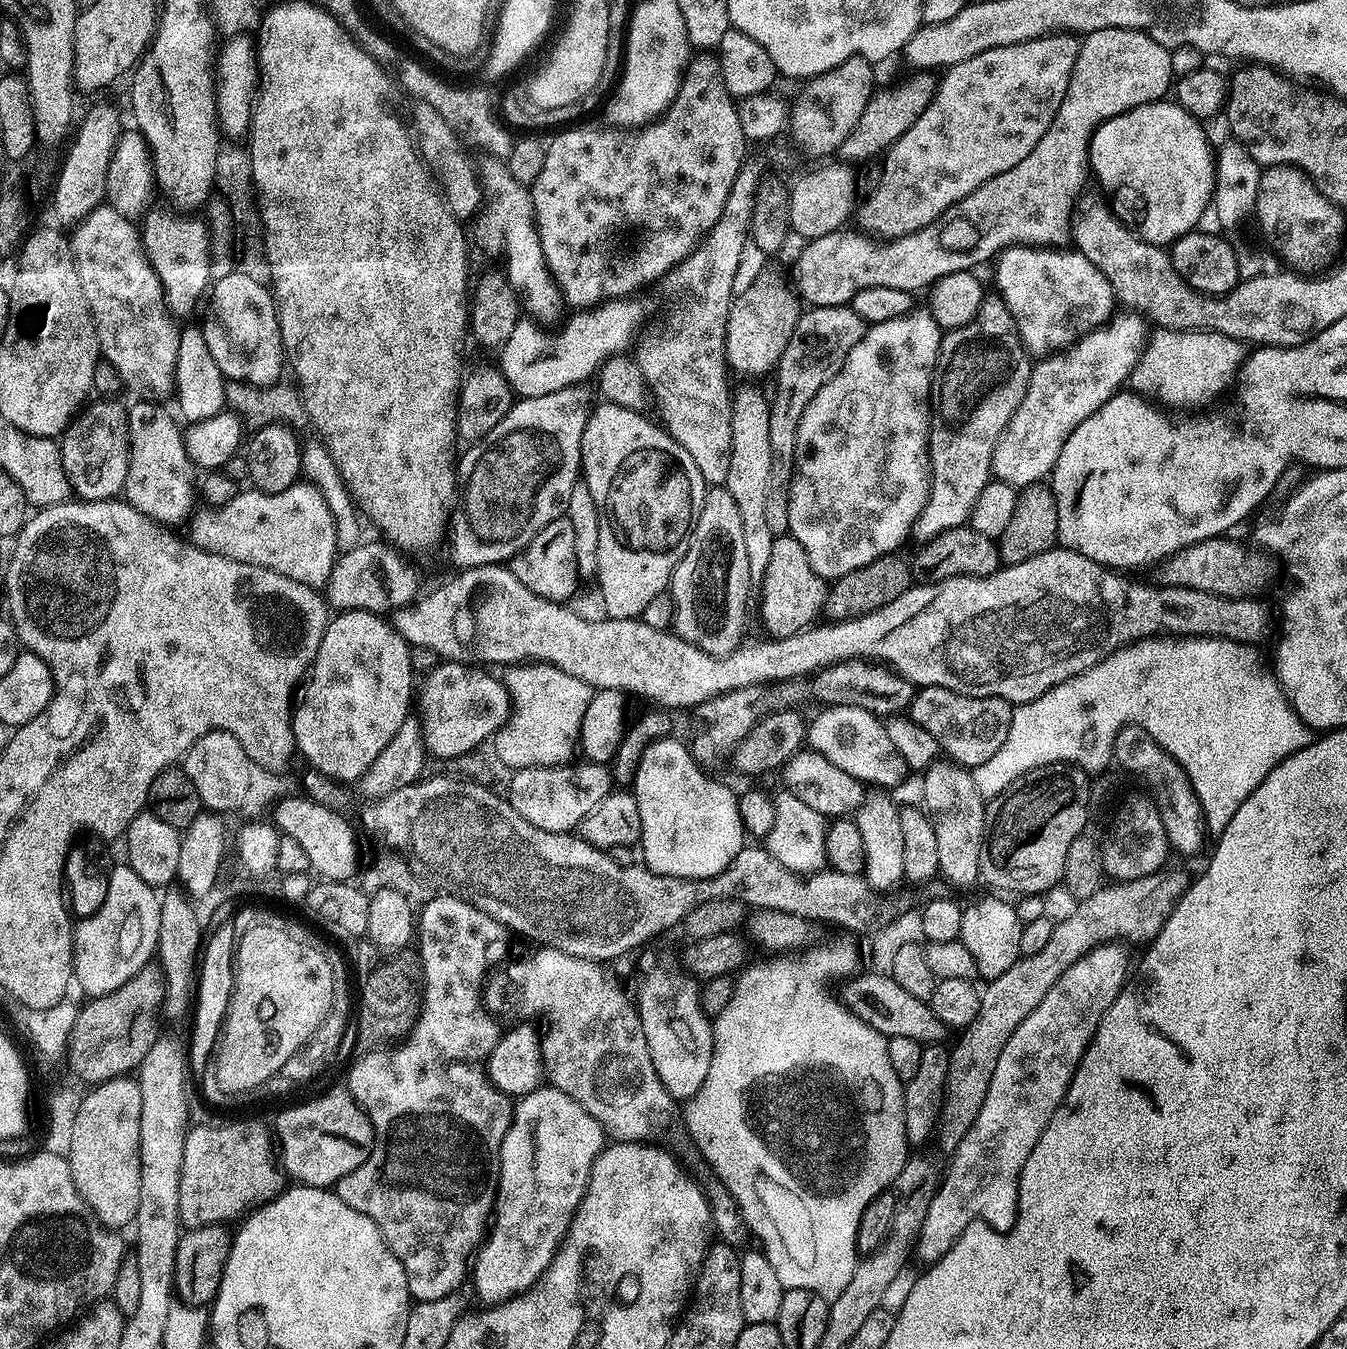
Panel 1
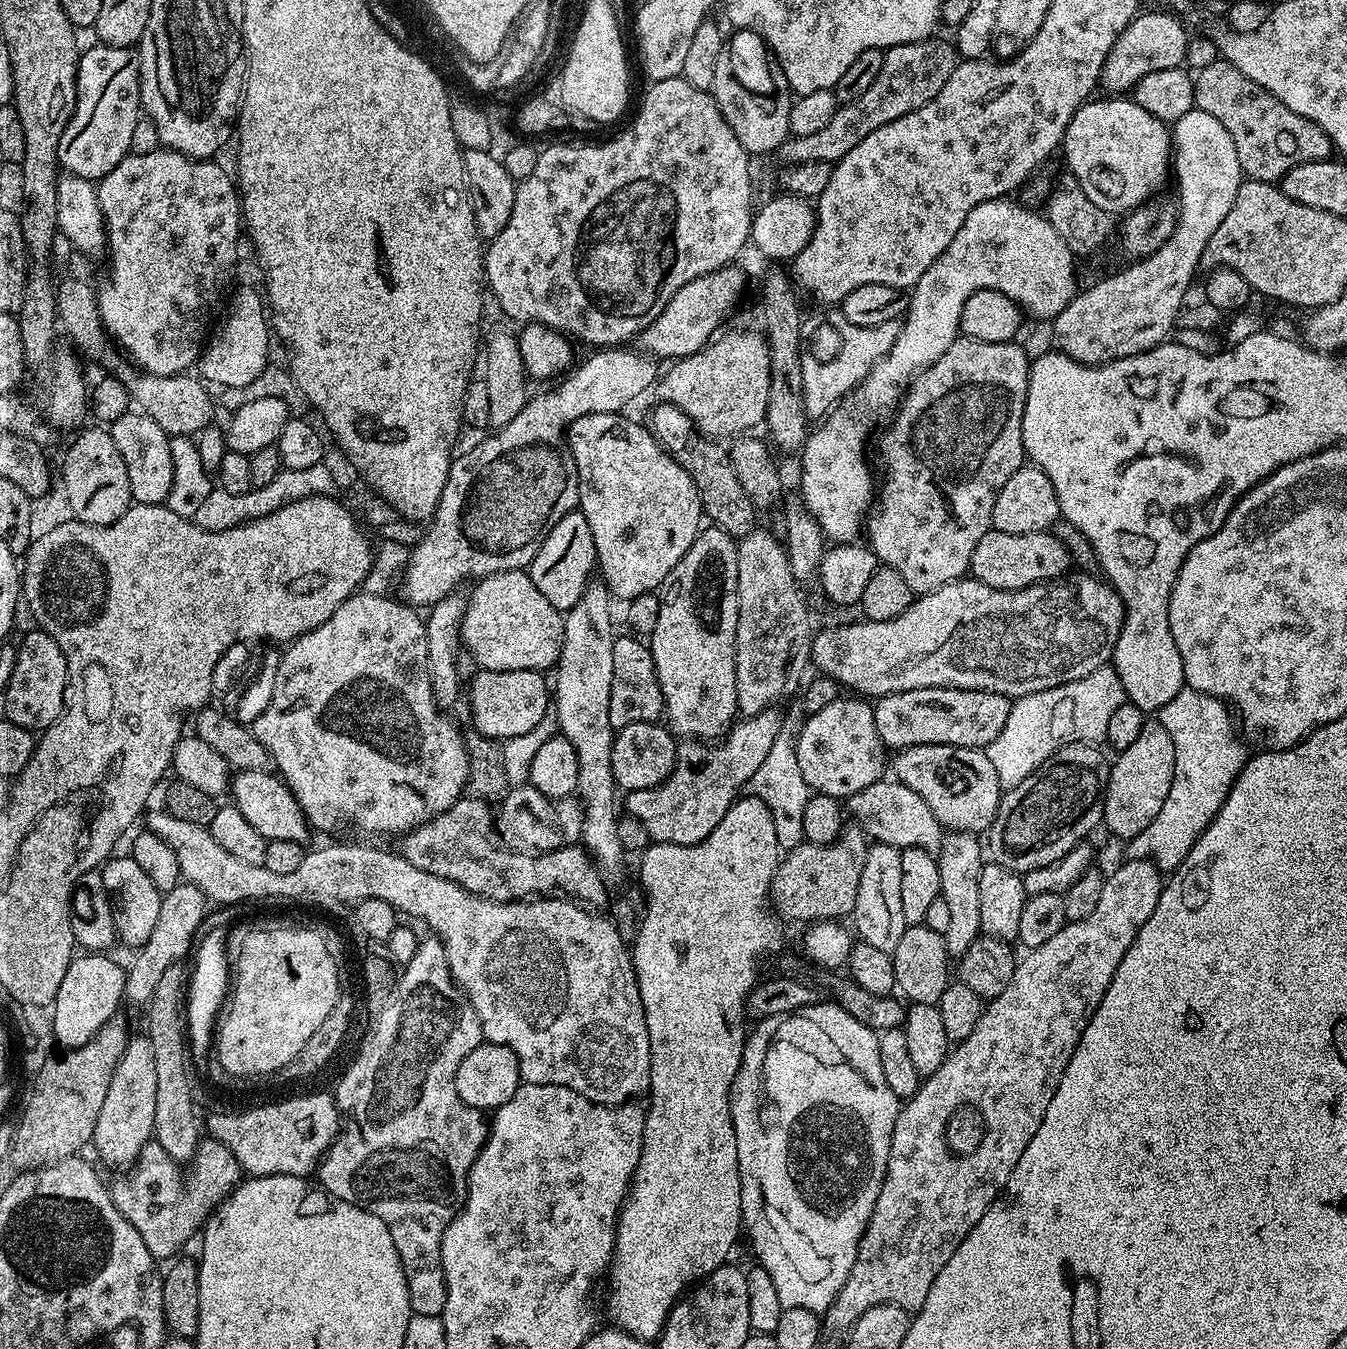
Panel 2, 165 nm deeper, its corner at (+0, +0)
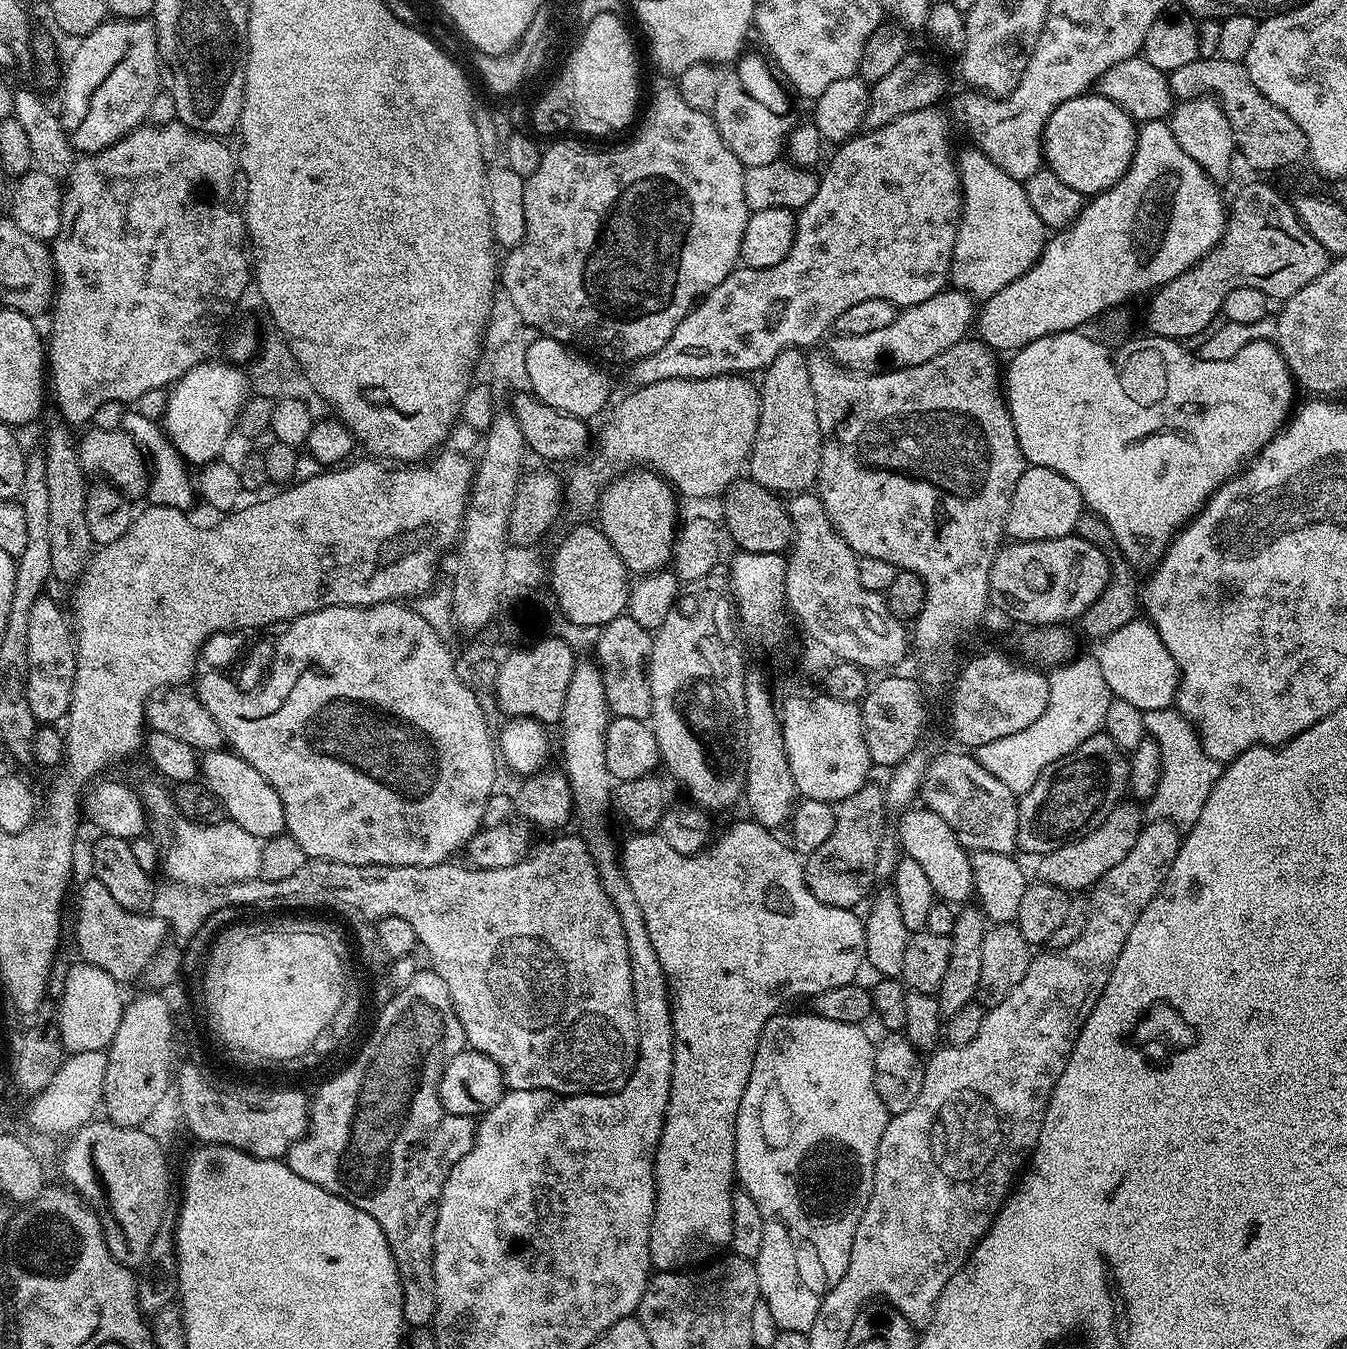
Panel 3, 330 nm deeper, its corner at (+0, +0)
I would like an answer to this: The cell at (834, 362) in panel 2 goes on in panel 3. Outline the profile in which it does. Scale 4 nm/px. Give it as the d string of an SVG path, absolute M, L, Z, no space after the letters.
M945 290L934 298L926 298L926 302L897 311L894 322L890 322L890 326L885 326L882 330L873 330L871 334L833 335L833 340L827 341L829 344L826 344L826 351L836 363L857 374L875 374L881 370L918 366L922 362L930 362L930 358L942 354L950 346L954 346L959 340L969 335L974 324L974 317L978 312L977 305L972 304L975 304L973 297L967 292Z

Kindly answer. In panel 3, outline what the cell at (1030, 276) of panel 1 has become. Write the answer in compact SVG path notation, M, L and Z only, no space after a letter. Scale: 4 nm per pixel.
M975 146L964 148L961 152L959 149L958 167L962 207L960 228L956 231L956 241L952 251L950 284L953 289L967 292L973 298L987 298L998 294L1002 286L1010 286L1010 282L1022 278L1026 270L1035 266L1046 243L1046 229L1042 218L1034 214L1034 206L1030 206L1030 198L1026 198L1023 183L1002 171L982 149Z

